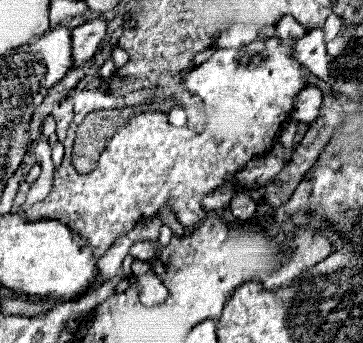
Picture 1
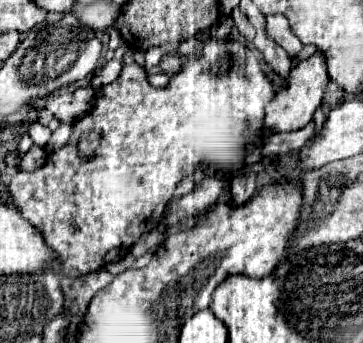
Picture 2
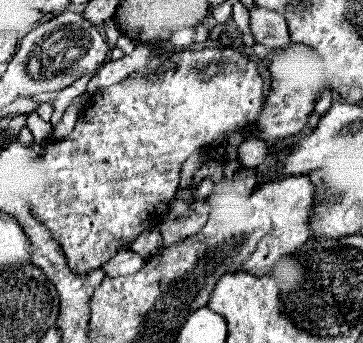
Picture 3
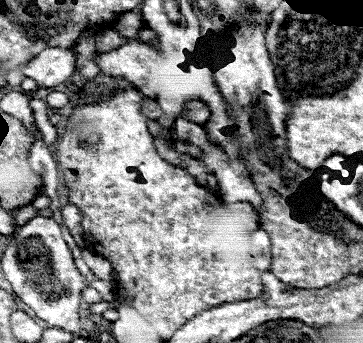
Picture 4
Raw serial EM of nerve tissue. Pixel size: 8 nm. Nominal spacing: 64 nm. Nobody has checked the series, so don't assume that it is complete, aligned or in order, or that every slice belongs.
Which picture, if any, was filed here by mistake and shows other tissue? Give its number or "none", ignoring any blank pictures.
none

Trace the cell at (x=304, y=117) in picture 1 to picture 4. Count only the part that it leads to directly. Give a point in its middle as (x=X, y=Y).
(x=139, y=62)

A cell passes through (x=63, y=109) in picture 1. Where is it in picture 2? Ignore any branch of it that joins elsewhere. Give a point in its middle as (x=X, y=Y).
(x=72, y=106)

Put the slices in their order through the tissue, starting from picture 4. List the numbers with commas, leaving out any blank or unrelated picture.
4, 3, 2, 1

